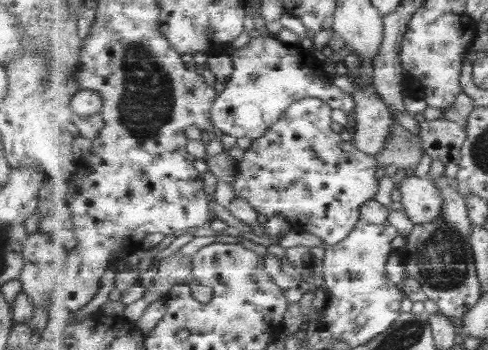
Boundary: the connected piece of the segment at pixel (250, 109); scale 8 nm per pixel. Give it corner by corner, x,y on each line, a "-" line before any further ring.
265,34
258,38
250,39
249,43
232,54
234,73
230,81
225,84
224,90
217,95
211,121
226,135
237,138
258,140
267,134
267,130
276,124
283,116
288,107
303,98
321,98
332,108
339,108
344,113
355,112
356,103
353,93
348,94
333,84
333,78
323,71
319,54
303,50
300,45
284,43
276,38
276,35

